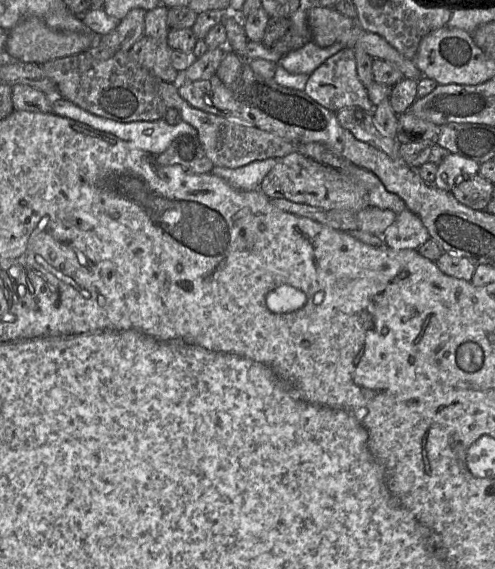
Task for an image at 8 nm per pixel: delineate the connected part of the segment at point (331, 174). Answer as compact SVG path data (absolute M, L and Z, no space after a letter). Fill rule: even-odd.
M293 152L277 158L276 165L263 178L259 189L270 199L284 198L325 210L348 210L358 213L369 206L366 191L339 170Z

